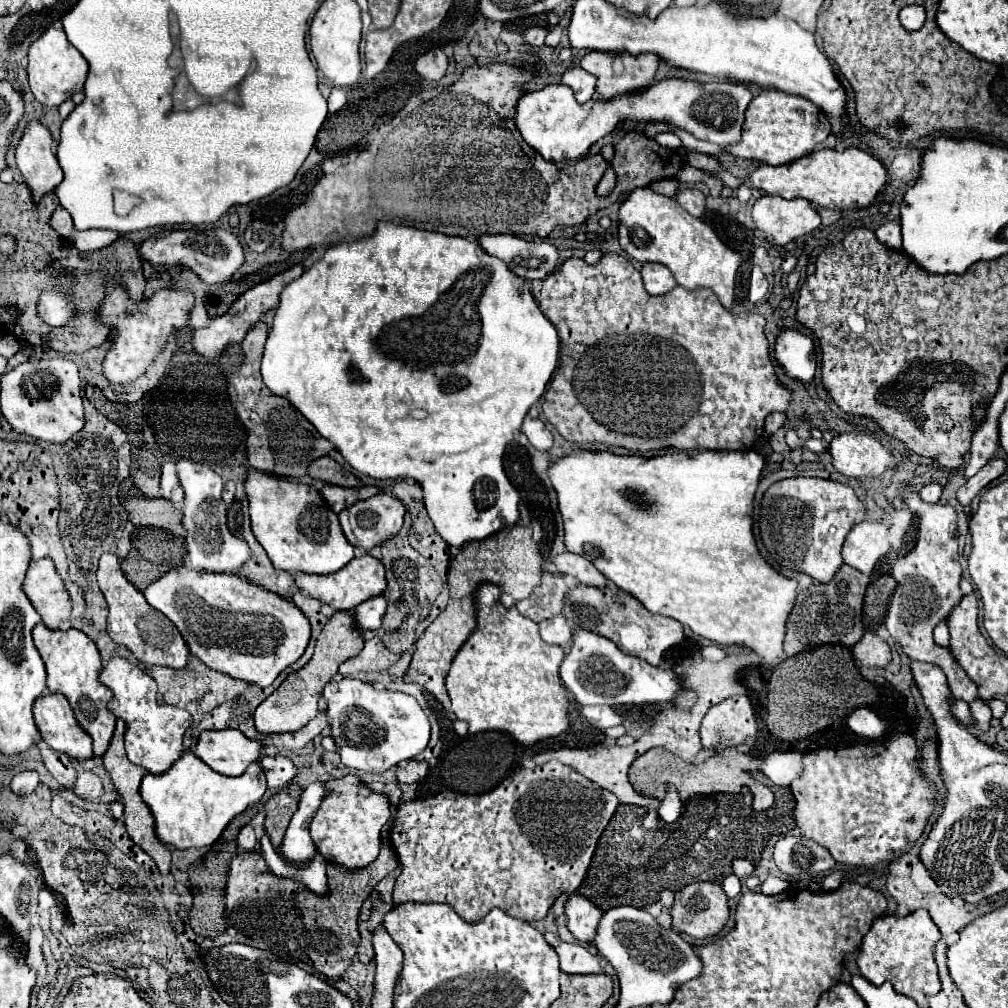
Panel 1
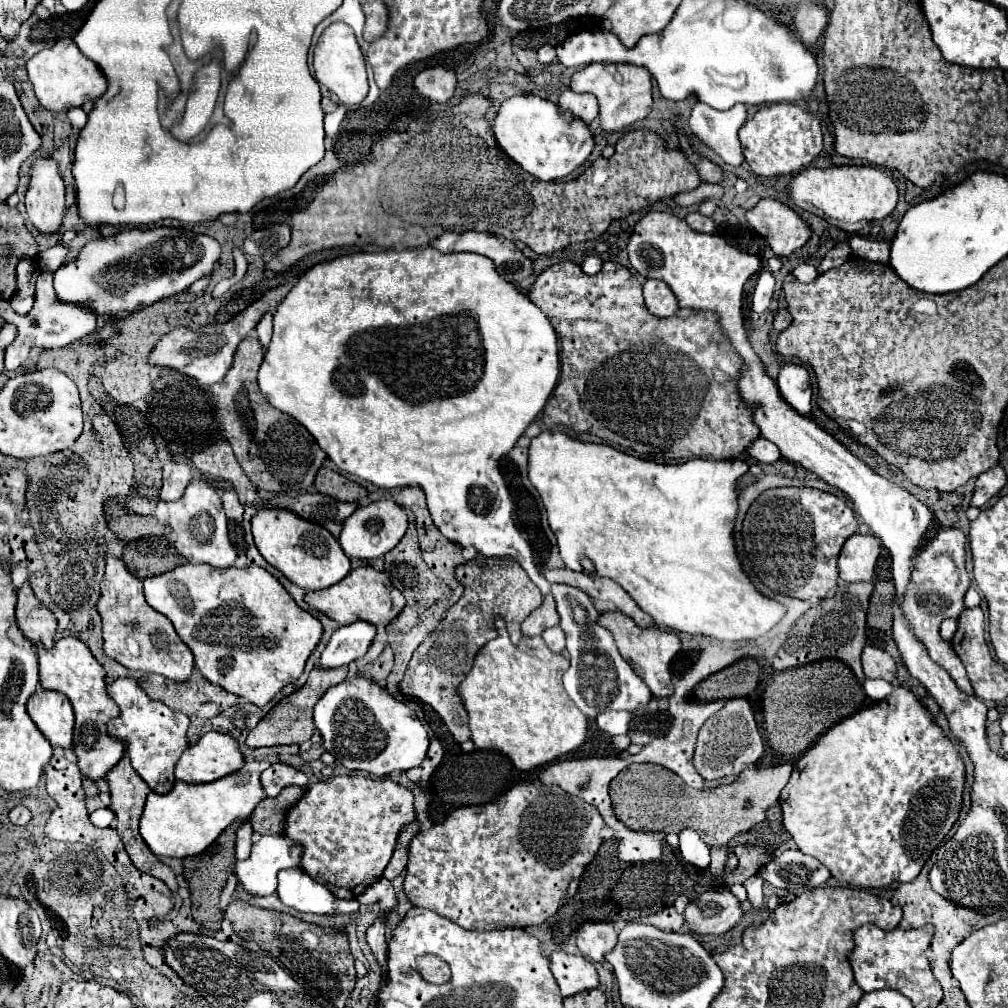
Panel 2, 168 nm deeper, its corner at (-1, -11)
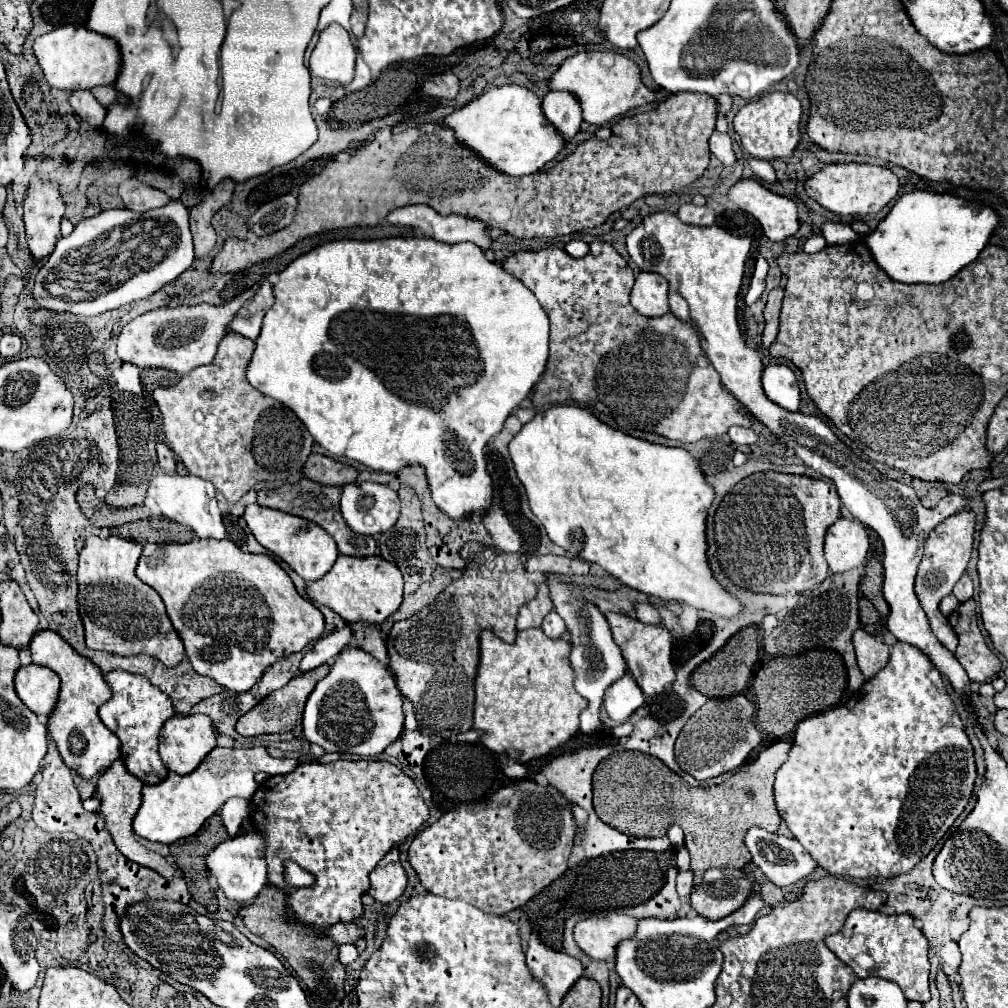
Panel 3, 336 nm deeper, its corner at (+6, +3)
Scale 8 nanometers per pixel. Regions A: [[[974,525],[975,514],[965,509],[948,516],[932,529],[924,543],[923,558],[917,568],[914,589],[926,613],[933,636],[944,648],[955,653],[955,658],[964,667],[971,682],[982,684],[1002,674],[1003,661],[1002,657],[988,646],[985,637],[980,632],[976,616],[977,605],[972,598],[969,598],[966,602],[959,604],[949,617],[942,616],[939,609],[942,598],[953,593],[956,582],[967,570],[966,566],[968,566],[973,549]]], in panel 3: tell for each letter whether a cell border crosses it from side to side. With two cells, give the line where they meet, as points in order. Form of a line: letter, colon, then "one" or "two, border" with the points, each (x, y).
A: two, border (947, 617), (946, 619), (958, 641), (955, 653)

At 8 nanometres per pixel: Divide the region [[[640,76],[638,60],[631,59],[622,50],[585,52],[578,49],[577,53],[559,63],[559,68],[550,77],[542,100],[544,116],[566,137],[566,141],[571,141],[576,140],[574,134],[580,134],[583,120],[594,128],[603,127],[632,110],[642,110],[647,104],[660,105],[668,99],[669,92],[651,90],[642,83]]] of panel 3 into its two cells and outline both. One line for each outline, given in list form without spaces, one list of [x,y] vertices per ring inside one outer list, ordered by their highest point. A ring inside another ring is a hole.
[[[578,49],[577,53],[559,63],[547,88],[573,92],[582,105],[583,120],[597,128],[612,124],[632,110],[642,110],[647,104],[660,105],[660,102],[668,99],[669,92],[664,89],[651,90],[642,83],[640,76],[638,60],[631,59],[622,50],[585,52],[584,49]]]
[[[552,89],[546,90],[543,98],[542,110],[544,112],[544,116],[548,117],[548,121],[556,127],[556,130],[566,137],[566,141],[576,140],[574,134],[580,134],[580,125],[583,121],[582,105],[580,104],[580,100],[576,98],[573,92]]]

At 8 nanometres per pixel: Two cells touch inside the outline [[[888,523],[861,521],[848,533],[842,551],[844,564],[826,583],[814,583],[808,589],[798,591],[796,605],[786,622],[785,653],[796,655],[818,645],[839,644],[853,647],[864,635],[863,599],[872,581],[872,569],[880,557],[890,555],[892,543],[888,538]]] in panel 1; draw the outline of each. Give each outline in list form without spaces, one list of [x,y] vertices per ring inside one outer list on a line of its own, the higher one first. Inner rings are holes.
[[[861,521],[852,527],[850,533],[848,533],[842,551],[842,558],[844,558],[844,564],[854,567],[858,572],[866,574],[866,576],[872,577],[872,569],[876,567],[876,563],[880,561],[880,557],[884,557],[887,554],[890,555],[892,549],[892,543],[888,538],[888,523]]]
[[[843,564],[832,580],[814,583],[812,587],[798,591],[796,605],[786,622],[786,655],[793,656],[824,644],[839,644],[849,648],[857,644],[865,632],[862,624],[863,599],[871,581],[872,577]]]

